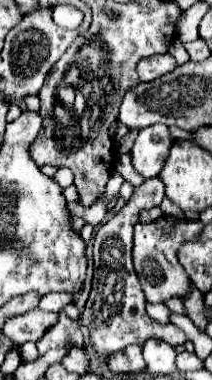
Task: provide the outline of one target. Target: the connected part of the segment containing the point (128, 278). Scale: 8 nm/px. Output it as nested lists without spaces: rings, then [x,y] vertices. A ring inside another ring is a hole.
[[[149,178],[135,188],[129,202],[105,224],[99,226],[93,242],[93,260],[95,260],[95,278],[85,310],[81,312],[81,324],[87,326],[89,338],[93,342],[95,354],[107,364],[109,356],[125,350],[131,344],[143,346],[149,338],[163,340],[171,346],[185,344],[187,338],[183,330],[173,324],[161,326],[145,312],[145,296],[139,284],[139,278],[133,268],[133,226],[139,222],[141,210],[159,206],[165,196],[165,186],[159,178]]]

